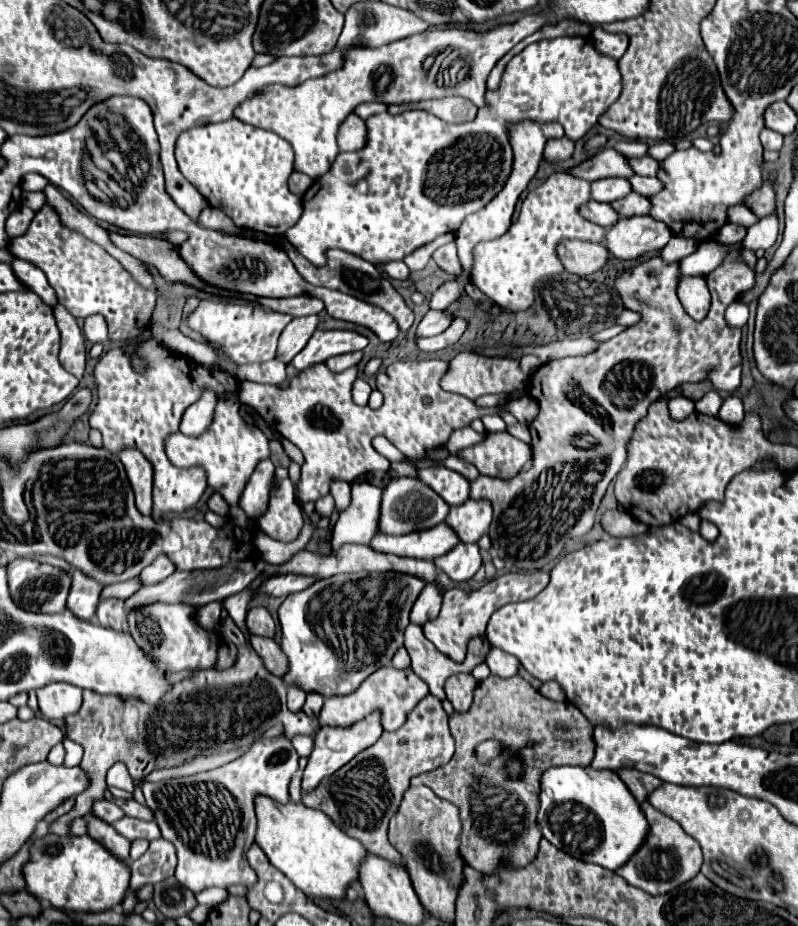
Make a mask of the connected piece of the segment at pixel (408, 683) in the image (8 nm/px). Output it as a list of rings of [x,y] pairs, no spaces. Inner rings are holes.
[[[388,664],[388,666],[378,668],[378,672],[370,674],[352,694],[328,696],[320,710],[318,722],[320,722],[320,726],[348,728],[350,724],[356,724],[356,720],[362,720],[372,712],[380,712],[384,732],[396,732],[406,722],[406,716],[414,710],[414,706],[428,694],[430,694],[430,690],[424,684],[424,680],[418,678],[410,668],[398,670],[392,664]]]

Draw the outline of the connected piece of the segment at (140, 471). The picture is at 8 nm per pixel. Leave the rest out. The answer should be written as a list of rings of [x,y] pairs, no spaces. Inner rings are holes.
[[[126,448],[120,452],[120,460],[126,468],[128,480],[136,496],[136,508],[148,516],[152,512],[152,464],[144,458],[142,452]]]

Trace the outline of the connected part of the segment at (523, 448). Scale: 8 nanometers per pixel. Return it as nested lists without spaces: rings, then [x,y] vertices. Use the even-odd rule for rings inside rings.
[[[508,432],[488,434],[484,442],[460,450],[456,456],[474,464],[482,476],[496,478],[516,476],[522,470],[522,466],[532,458],[530,446],[522,444]]]

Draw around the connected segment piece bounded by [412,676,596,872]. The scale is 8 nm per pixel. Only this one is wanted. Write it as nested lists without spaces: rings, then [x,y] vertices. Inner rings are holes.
[[[490,676],[482,680],[474,692],[472,708],[464,714],[452,714],[450,716],[450,732],[456,740],[456,752],[452,760],[436,768],[432,772],[424,772],[420,776],[414,776],[414,786],[428,786],[432,792],[436,792],[440,798],[446,798],[448,802],[456,804],[460,808],[460,820],[462,820],[462,844],[460,854],[468,866],[472,866],[478,872],[494,872],[500,860],[510,860],[510,864],[526,864],[526,860],[534,860],[534,852],[538,852],[538,844],[542,840],[542,832],[538,828],[538,792],[540,792],[540,778],[546,768],[552,766],[590,766],[590,760],[594,756],[594,736],[592,736],[592,724],[578,712],[578,708],[570,702],[554,702],[544,698],[540,692],[536,692],[522,676],[514,678],[498,678]],[[482,740],[502,740],[504,744],[510,744],[510,748],[518,748],[516,752],[524,758],[524,776],[520,780],[508,780],[504,770],[500,770],[500,762],[494,760],[490,764],[480,764],[476,758],[476,746]]]

